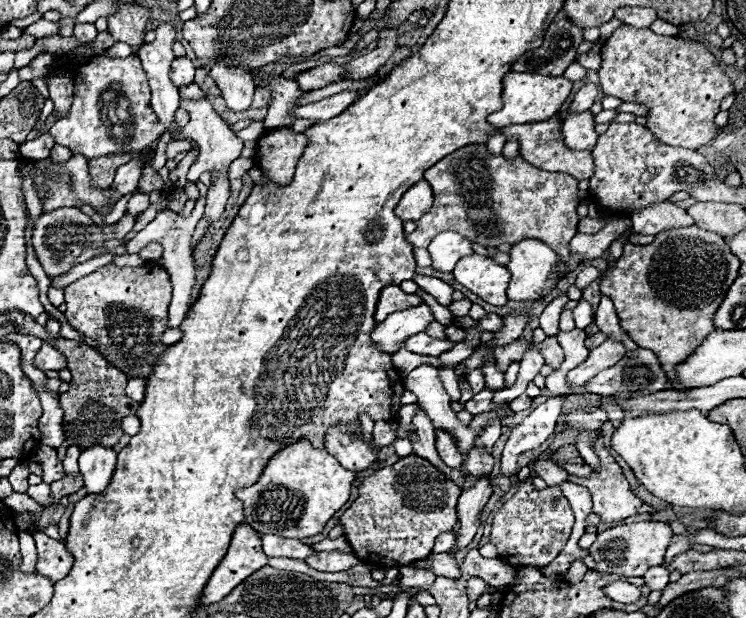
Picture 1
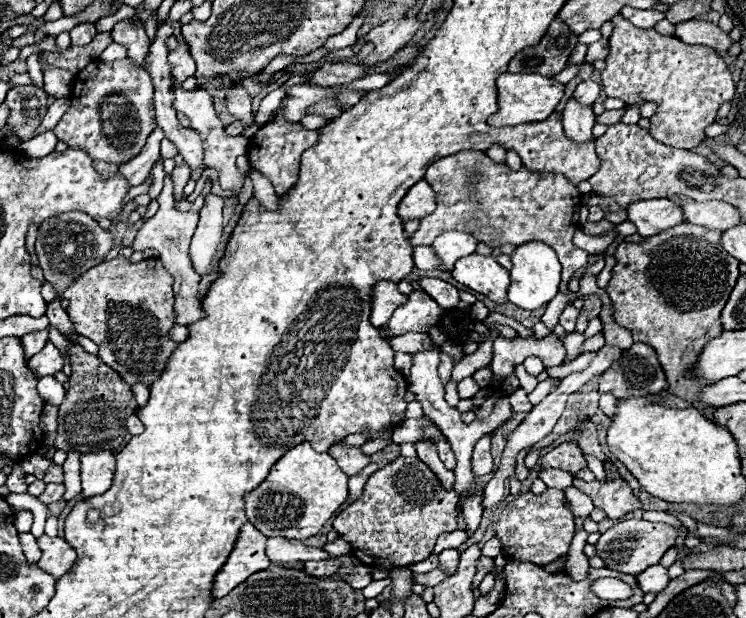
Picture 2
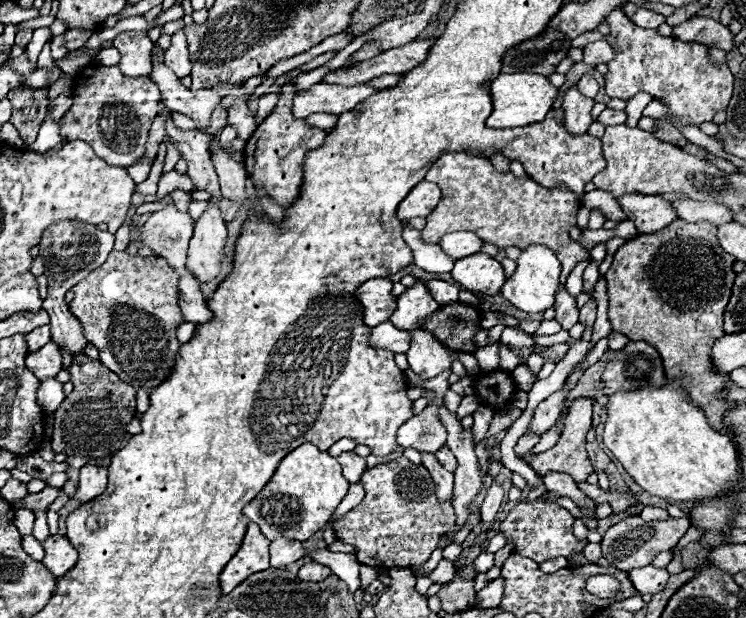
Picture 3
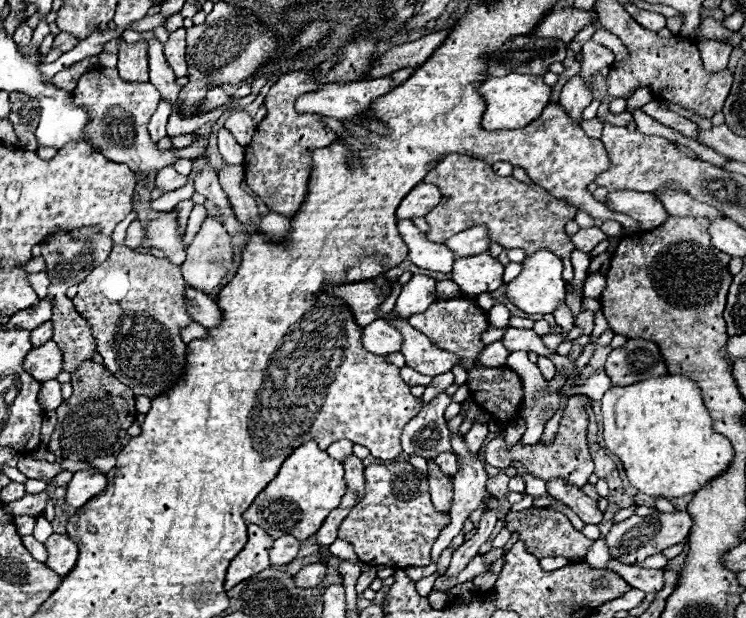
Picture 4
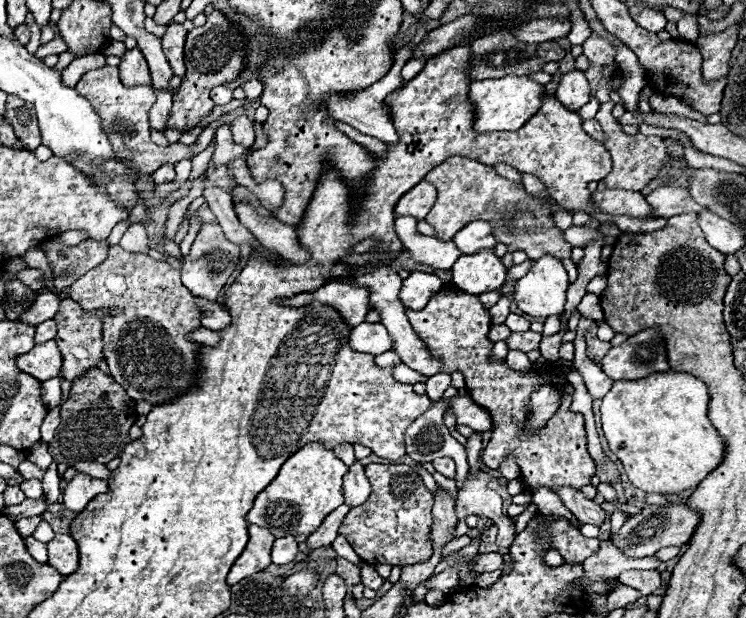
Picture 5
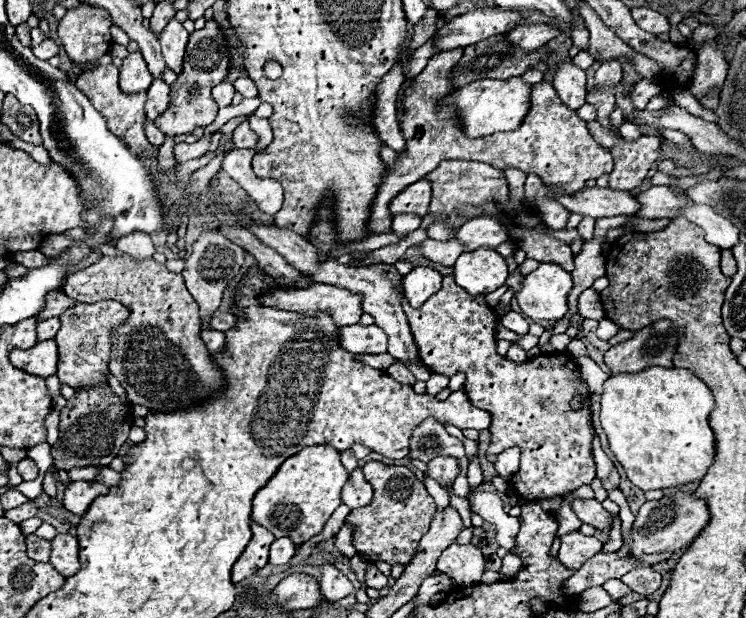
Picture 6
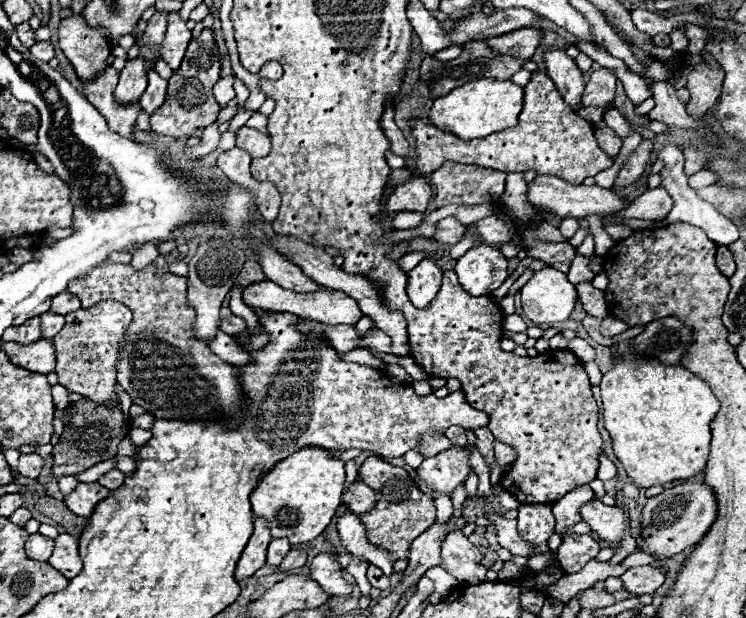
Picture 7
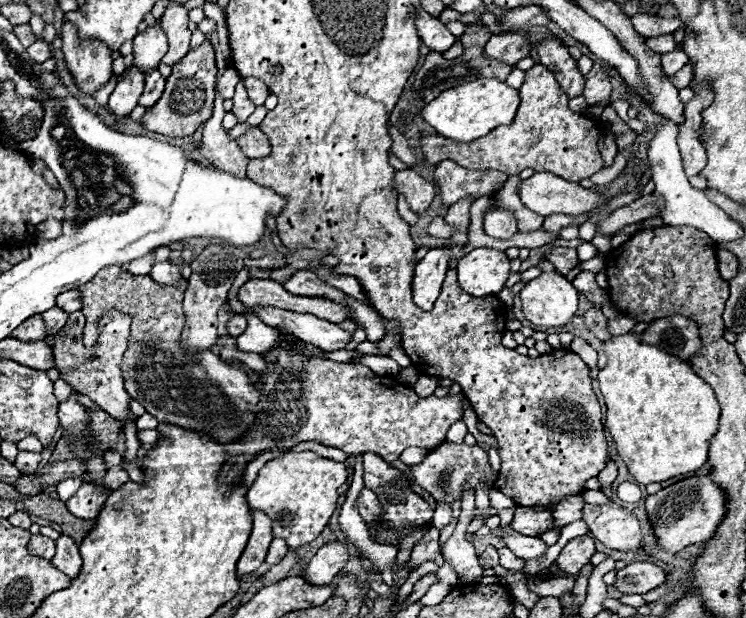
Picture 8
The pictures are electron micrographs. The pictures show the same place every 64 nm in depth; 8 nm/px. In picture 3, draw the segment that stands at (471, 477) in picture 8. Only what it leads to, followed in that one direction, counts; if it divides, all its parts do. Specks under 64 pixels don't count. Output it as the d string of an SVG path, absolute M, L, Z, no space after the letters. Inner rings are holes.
M448 446L440 448L440 452L436 452L436 458L440 460L440 464L442 464L446 470L450 470L450 472L456 470L456 458L452 456L452 452L450 452Z

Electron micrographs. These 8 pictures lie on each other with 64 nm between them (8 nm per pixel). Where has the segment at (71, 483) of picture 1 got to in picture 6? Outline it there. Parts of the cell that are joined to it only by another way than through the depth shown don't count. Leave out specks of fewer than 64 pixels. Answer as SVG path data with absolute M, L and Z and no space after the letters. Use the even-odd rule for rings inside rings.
M26 502L26 504L22 504L20 508L14 508L12 512L6 512L4 516L8 518L8 520L12 520L12 522L16 522L16 524L20 524L22 520L28 520L28 518L32 518L32 516L36 516L38 514L38 504L36 502Z

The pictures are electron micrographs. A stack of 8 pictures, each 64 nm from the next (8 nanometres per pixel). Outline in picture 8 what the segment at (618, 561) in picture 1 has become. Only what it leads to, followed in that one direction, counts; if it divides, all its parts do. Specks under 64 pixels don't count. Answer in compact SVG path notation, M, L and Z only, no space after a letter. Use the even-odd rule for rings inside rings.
M708 474L692 476L648 496L646 512L648 512L648 522L654 530L658 548L668 554L676 554L686 546L706 542L708 538L712 538L720 520L726 514L726 498L724 498L724 492L712 482Z

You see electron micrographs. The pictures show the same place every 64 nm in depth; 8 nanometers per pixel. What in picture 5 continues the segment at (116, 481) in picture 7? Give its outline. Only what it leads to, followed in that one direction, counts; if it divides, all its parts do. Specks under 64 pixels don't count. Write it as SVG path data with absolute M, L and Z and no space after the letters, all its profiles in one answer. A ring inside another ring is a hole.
M72 464L78 472L84 472L84 474L90 474L94 478L100 478L100 480L108 480L110 478L110 470L104 466L104 464Z

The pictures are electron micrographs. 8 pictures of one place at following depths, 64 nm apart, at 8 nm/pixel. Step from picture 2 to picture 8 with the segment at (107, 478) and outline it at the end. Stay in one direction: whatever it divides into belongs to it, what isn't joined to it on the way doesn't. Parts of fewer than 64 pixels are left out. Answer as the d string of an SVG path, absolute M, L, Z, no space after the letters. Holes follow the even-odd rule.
M82 484L78 492L70 500L66 500L66 506L78 518L96 518L108 494L110 494L108 488L96 488L92 484Z

